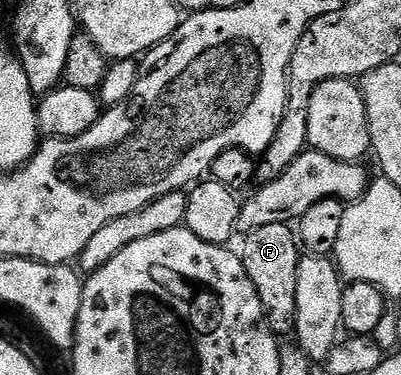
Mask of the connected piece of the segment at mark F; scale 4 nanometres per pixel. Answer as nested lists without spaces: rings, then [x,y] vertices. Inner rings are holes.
[[[287,223],[263,225],[240,241],[242,242],[241,247],[239,246],[241,264],[251,285],[255,285],[255,293],[259,293],[265,324],[278,337],[292,336],[296,329],[296,281],[299,276],[299,263],[303,256],[298,232]]]

